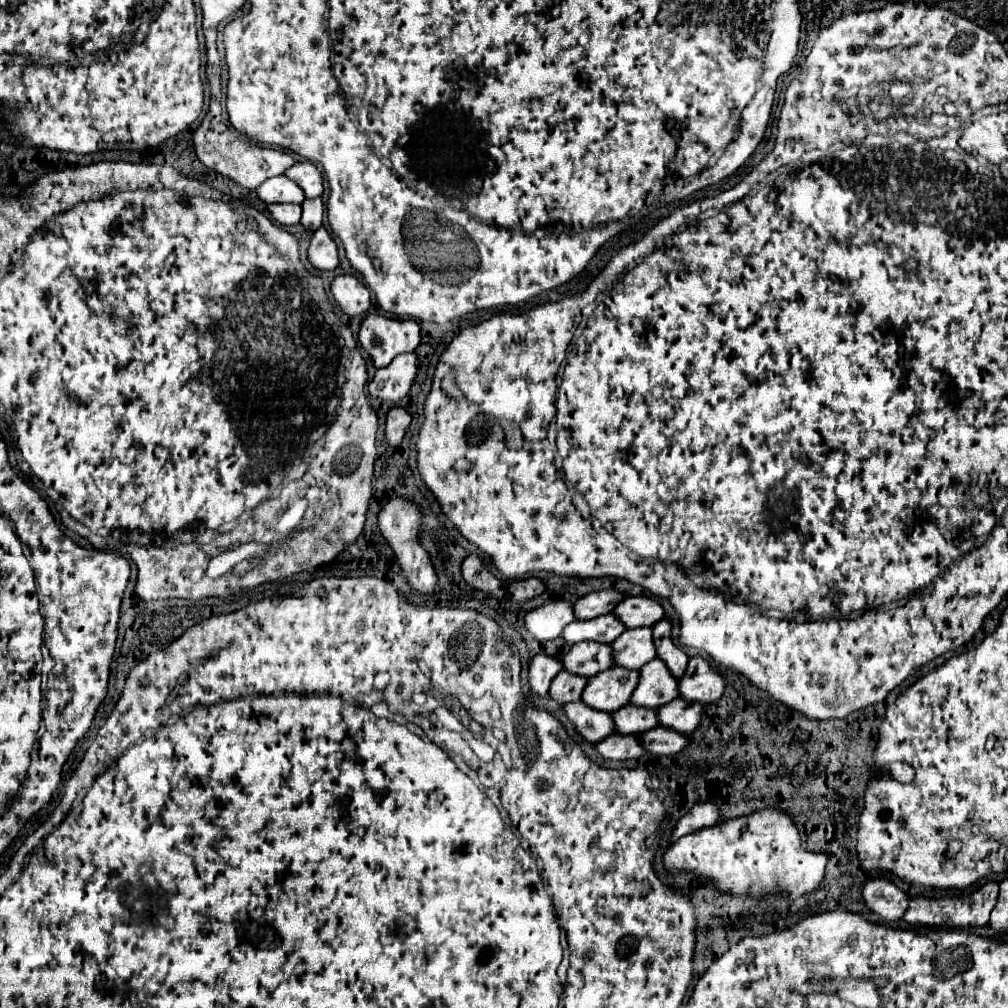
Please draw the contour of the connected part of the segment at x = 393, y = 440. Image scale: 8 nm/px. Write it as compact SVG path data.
M392 407L386 415L386 441L392 445L392 447L398 447L408 431L408 425L410 425L412 417L408 413L408 409L404 407Z

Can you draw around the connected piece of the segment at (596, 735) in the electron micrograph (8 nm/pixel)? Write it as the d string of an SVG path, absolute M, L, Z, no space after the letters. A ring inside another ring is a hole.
M574 701L564 705L568 719L576 725L576 731L590 743L598 743L616 731L612 713L596 711L584 701Z

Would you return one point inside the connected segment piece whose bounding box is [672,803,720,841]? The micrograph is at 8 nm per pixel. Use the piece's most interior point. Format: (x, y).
(701, 815)

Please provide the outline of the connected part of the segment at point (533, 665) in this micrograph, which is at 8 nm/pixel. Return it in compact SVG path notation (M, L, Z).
M538 653L532 661L530 661L530 669L528 669L528 681L530 687L536 695L546 695L550 689L552 679L564 669L562 661L556 657L550 657L546 653Z

